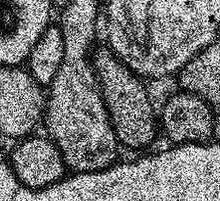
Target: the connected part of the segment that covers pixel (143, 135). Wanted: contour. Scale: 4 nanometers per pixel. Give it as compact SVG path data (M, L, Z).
M103 46L94 53L93 63L97 82L99 83L99 93L103 95L105 106L109 110L109 122L117 134L120 145L124 149L139 148L135 150L147 150L161 132L161 120L157 115L157 104L151 101L151 96L147 93L148 86L142 76L138 76L129 66L119 60L117 54L109 47Z

